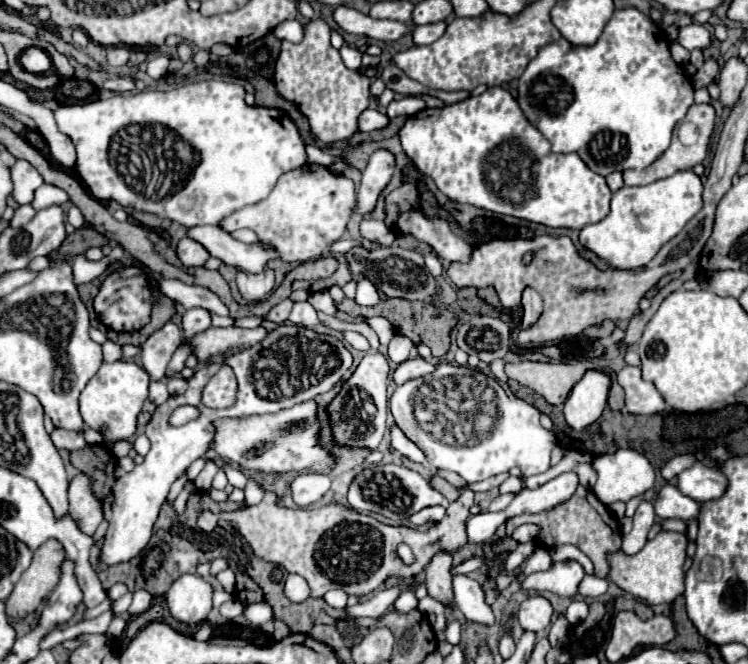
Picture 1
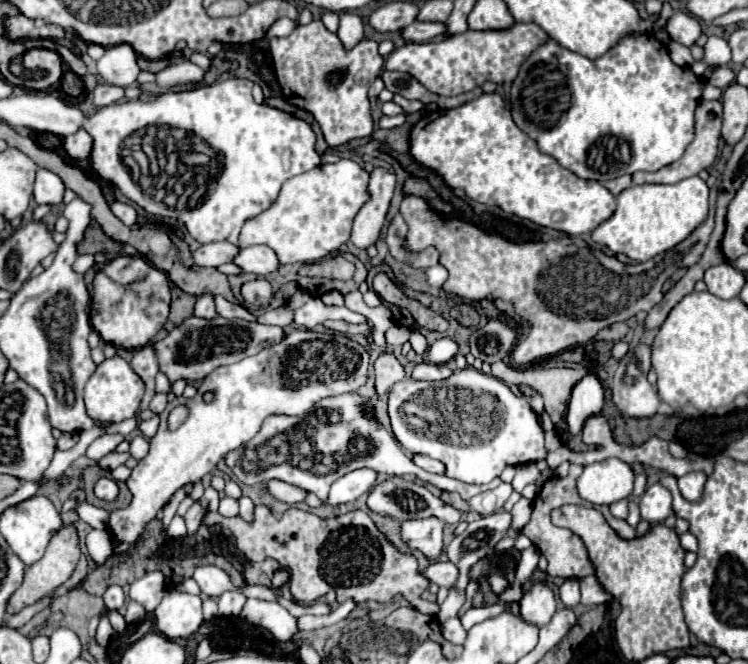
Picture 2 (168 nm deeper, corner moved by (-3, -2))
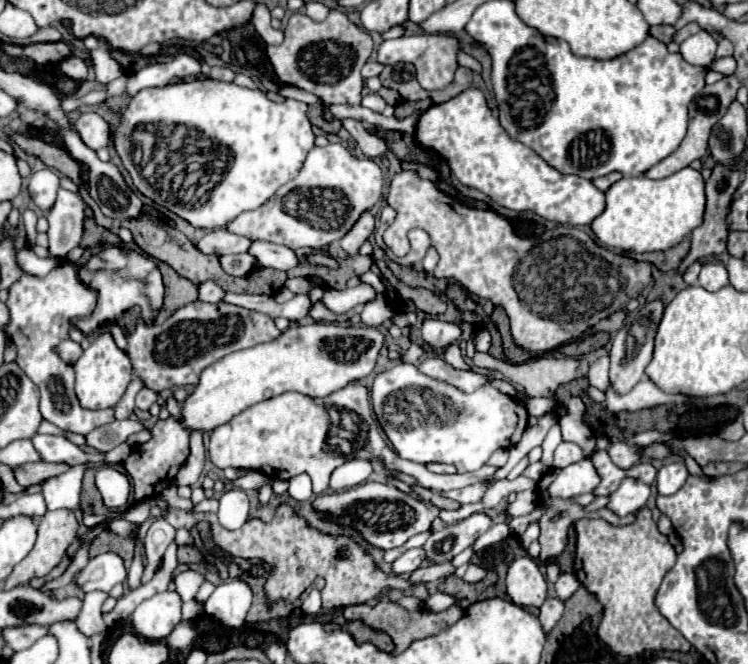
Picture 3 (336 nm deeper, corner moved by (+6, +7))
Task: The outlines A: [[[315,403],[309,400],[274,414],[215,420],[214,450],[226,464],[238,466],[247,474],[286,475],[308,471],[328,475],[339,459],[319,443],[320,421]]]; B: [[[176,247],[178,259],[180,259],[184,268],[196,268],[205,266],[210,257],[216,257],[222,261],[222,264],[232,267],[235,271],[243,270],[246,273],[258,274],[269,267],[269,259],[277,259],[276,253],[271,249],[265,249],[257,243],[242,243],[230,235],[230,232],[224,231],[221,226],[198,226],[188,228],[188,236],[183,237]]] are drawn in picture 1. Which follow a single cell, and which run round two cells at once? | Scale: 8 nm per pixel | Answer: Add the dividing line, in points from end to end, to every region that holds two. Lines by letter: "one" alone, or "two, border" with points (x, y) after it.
A: one
B: two, border (188, 236), (196, 240), (212, 256)

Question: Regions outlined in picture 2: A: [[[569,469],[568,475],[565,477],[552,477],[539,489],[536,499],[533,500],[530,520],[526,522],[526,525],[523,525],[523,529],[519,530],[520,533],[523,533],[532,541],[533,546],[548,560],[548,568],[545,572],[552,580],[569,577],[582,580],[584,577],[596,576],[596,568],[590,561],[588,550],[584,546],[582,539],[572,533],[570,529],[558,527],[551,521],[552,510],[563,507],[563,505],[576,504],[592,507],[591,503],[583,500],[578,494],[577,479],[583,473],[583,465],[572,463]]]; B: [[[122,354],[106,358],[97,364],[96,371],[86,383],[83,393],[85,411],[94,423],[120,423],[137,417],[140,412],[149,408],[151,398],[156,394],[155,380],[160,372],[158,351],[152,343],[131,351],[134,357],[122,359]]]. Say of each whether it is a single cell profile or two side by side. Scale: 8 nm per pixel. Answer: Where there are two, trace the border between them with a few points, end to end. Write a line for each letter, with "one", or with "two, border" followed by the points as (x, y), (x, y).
A: one
B: two, border (128, 359), (127, 361), (131, 368), (144, 383), (144, 392), (139, 404), (139, 412)

